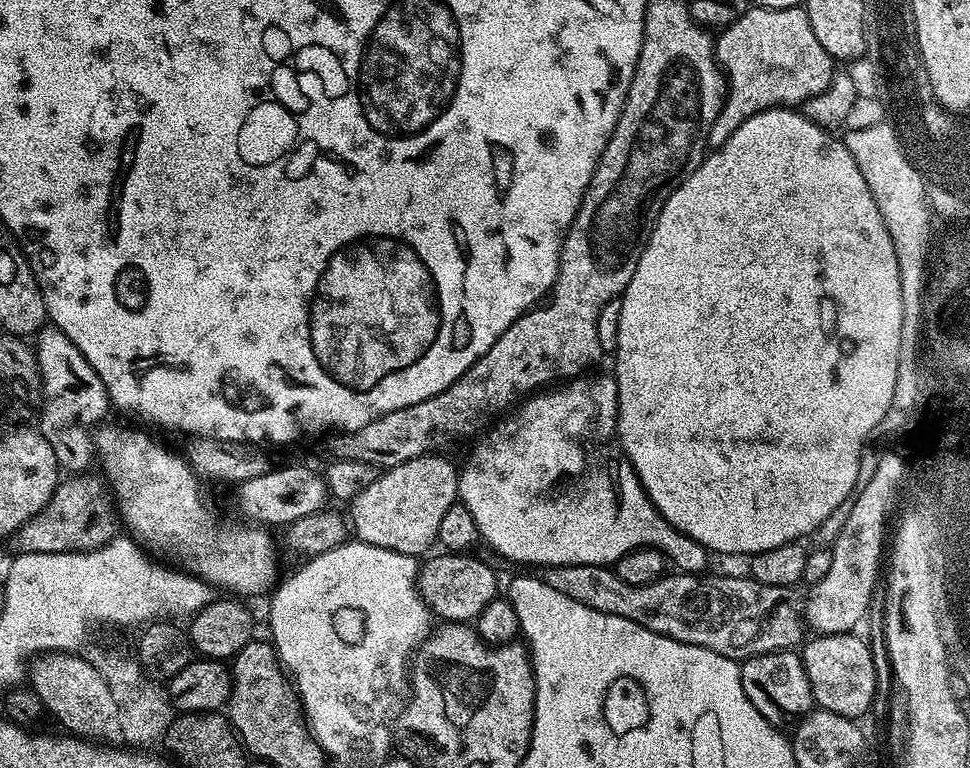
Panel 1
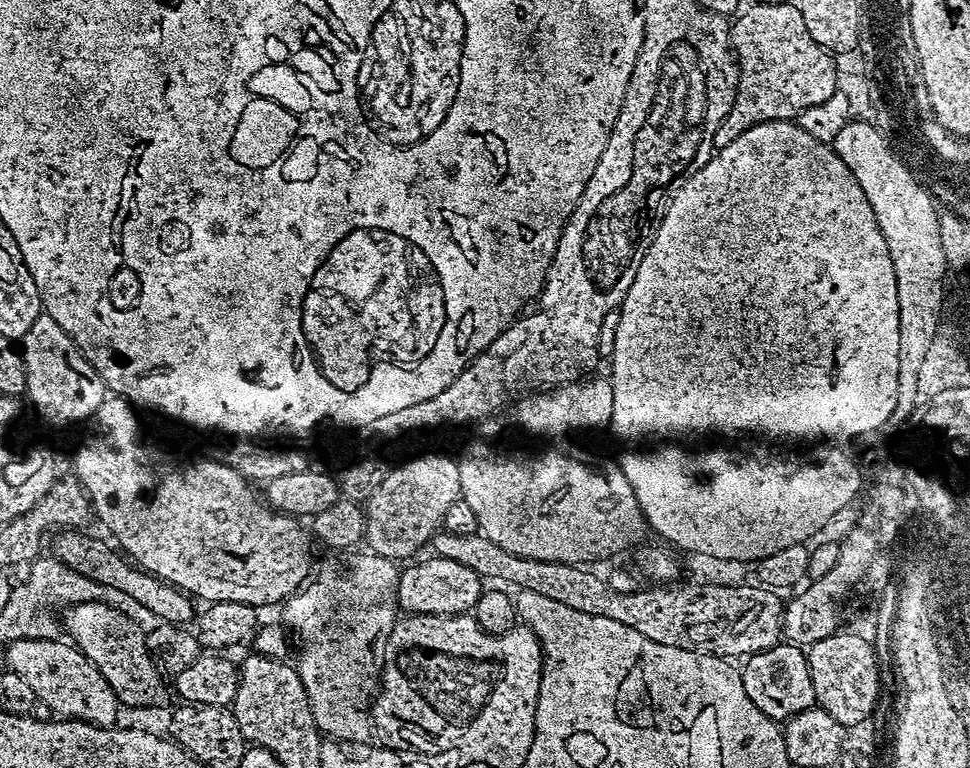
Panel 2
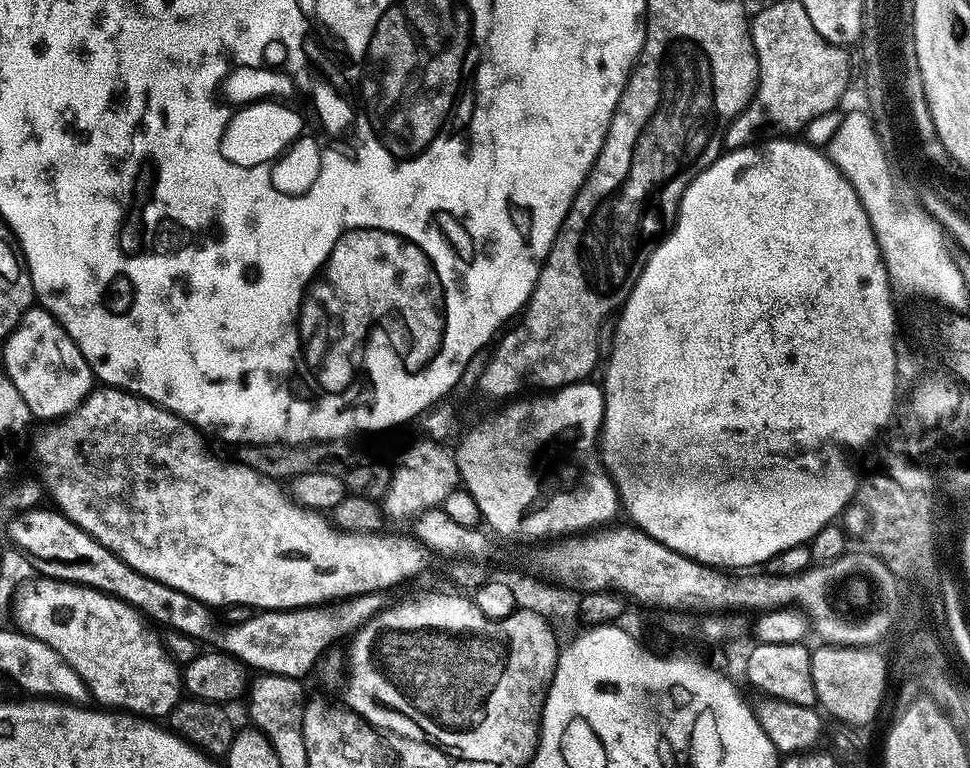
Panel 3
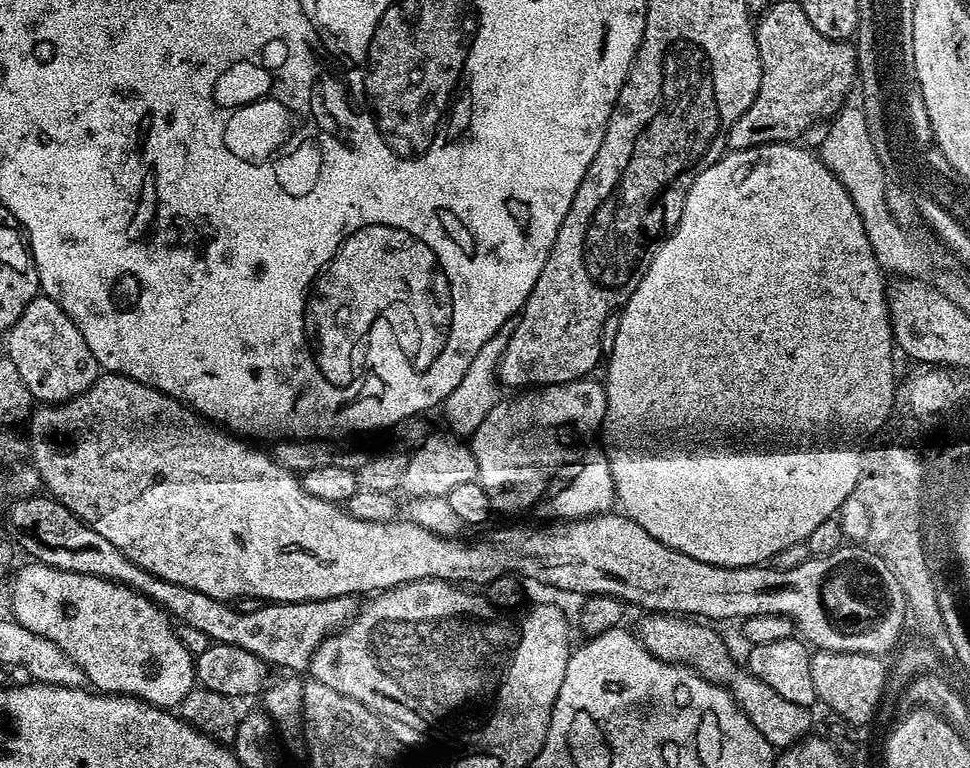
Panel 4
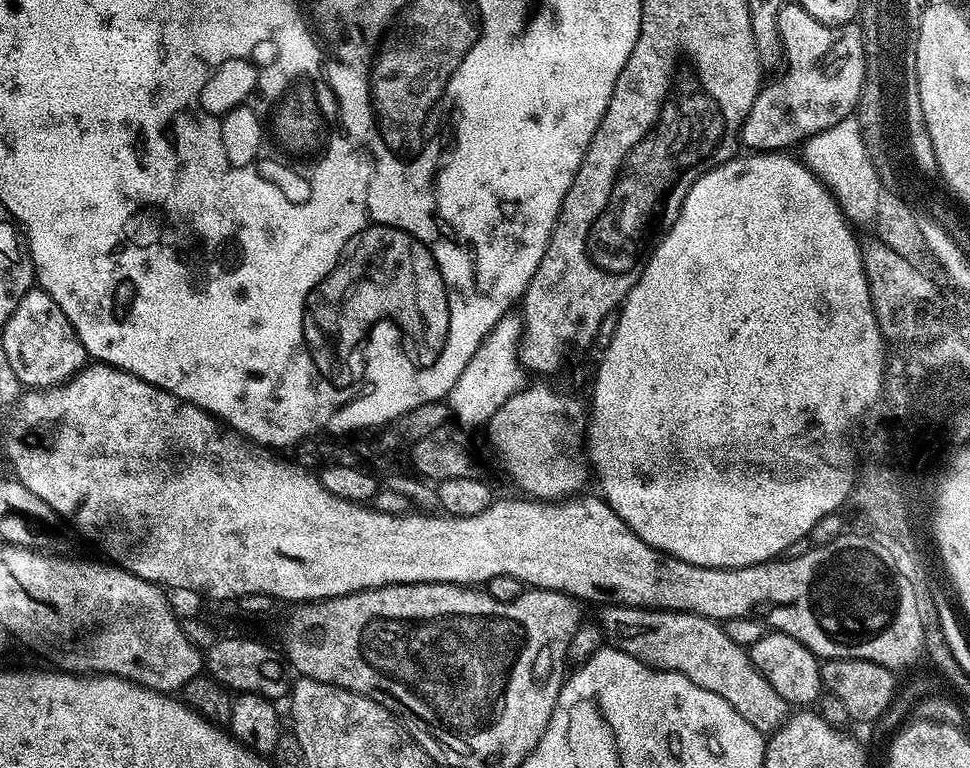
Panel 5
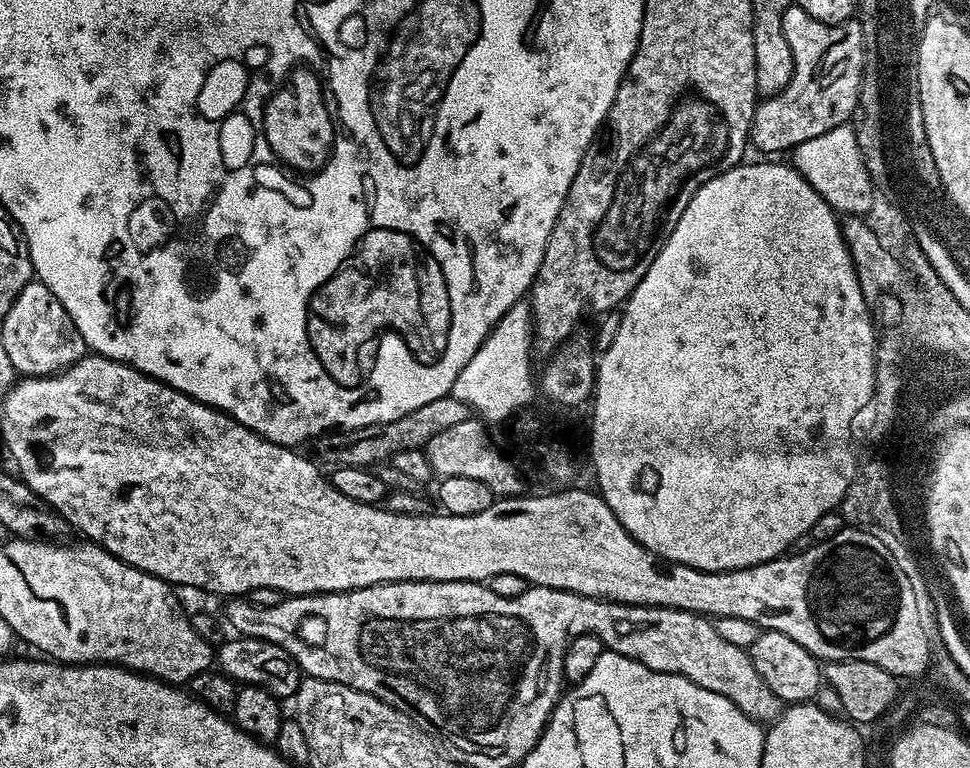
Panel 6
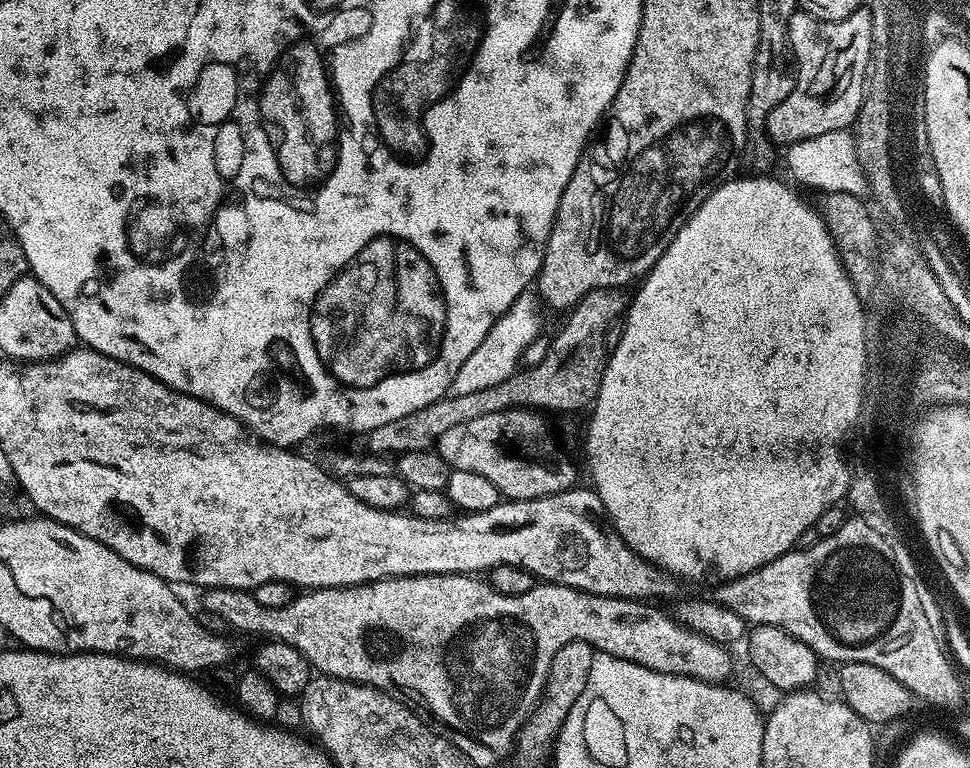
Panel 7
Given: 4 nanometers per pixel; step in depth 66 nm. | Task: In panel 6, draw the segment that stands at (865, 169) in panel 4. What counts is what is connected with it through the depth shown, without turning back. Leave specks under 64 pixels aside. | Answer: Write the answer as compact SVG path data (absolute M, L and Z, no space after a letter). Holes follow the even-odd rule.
M851 123L834 126L834 130L826 130L826 134L818 134L818 138L810 138L802 142L790 156L791 163L818 194L837 213L848 216L859 216L860 209L868 208L871 192L868 178L860 165L860 147L856 137L856 129Z

